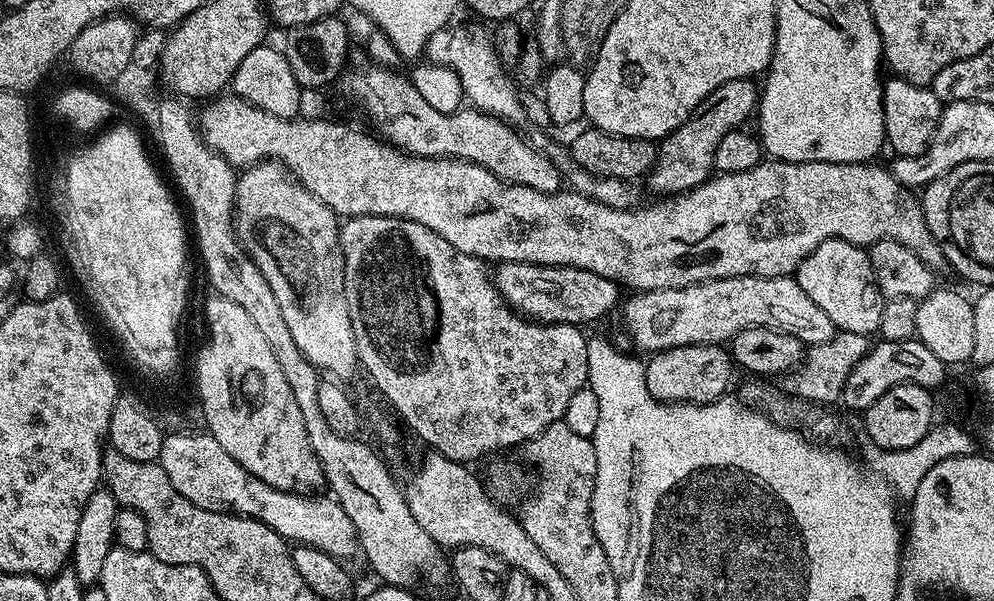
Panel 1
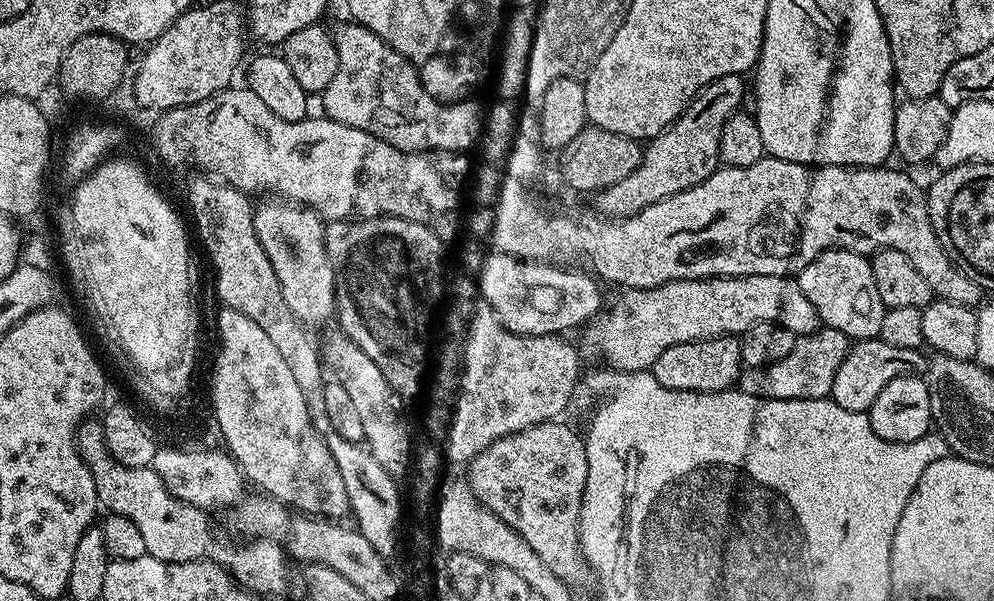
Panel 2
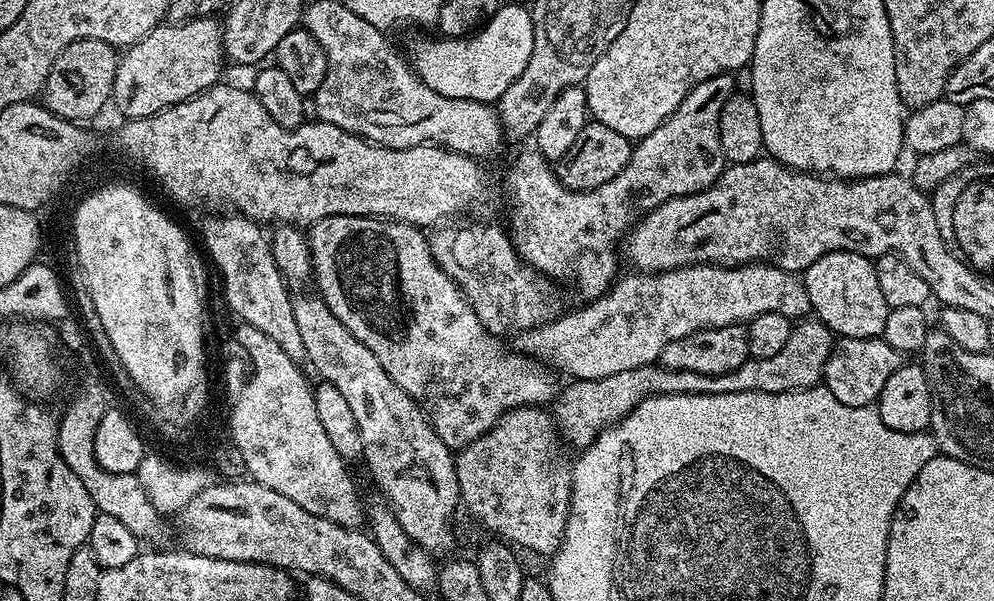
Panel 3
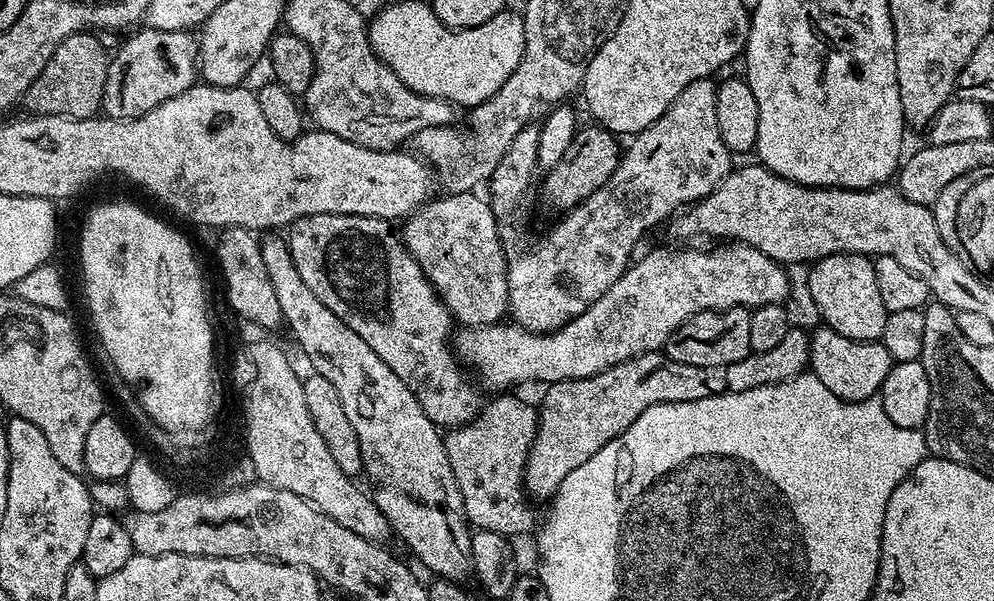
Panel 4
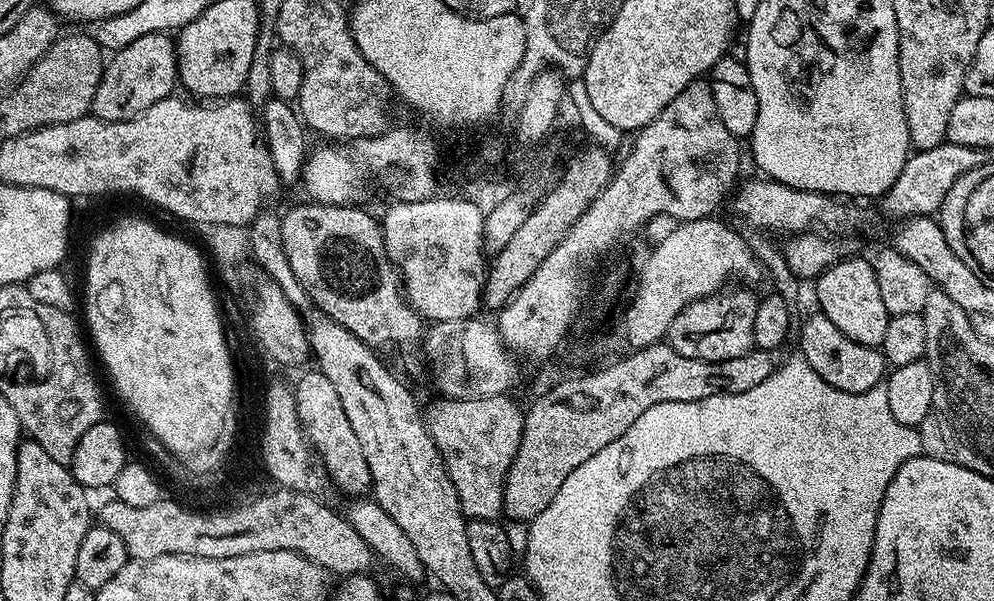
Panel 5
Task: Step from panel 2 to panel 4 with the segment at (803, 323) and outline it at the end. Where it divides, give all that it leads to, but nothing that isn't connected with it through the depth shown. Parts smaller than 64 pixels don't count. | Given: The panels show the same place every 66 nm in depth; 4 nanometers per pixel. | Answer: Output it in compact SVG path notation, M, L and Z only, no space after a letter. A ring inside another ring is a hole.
M724 242L721 245L721 248L712 248L709 252L704 248L688 248L692 246L656 248L640 261L629 263L622 278L618 278L598 302L558 331L528 332L515 322L487 324L484 328L464 326L455 333L454 351L469 369L472 367L480 375L479 383L488 388L508 390L511 384L524 384L527 380L541 380L541 385L547 386L563 380L590 378L644 352L659 352L678 326L699 312L725 312L727 308L751 310L763 304L784 304L787 301L788 276L781 265L749 244Z

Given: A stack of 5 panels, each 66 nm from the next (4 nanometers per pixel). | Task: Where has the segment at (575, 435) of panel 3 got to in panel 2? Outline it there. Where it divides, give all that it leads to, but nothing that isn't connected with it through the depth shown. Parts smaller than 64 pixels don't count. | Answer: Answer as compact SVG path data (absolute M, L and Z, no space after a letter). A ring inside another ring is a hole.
M821 326L807 336L797 336L794 348L786 358L757 368L745 367L738 381L739 391L759 400L801 400L802 398L828 398L832 395L834 374L846 358L850 341L842 330Z

